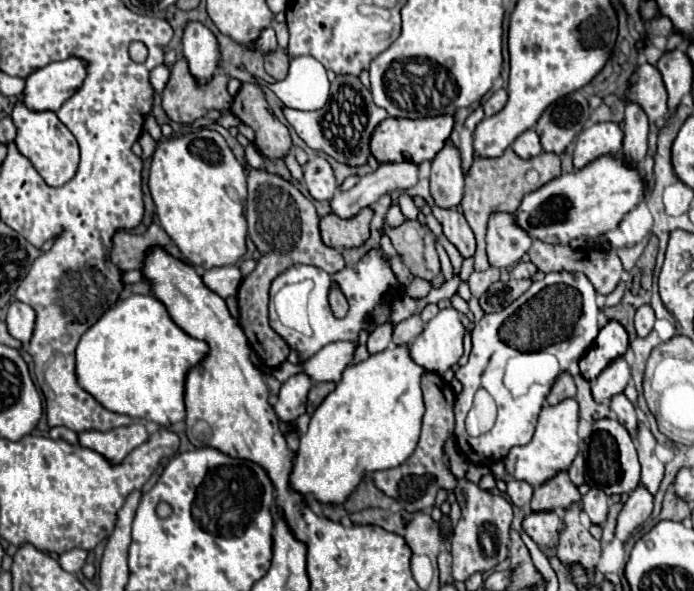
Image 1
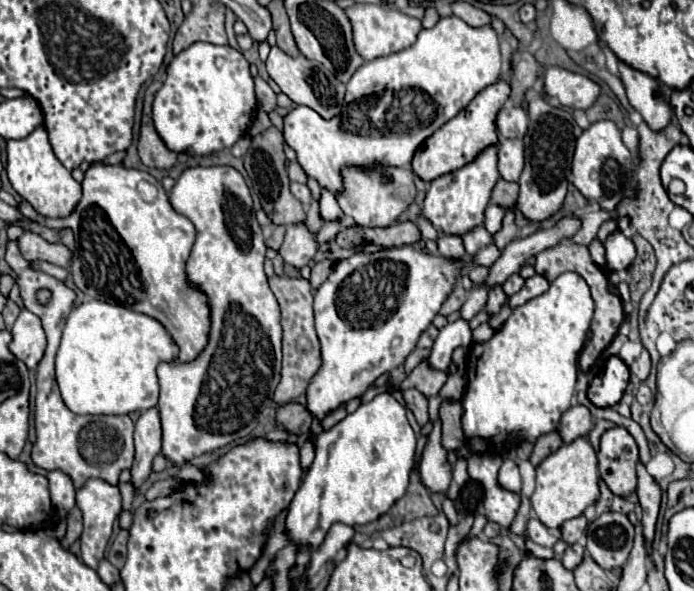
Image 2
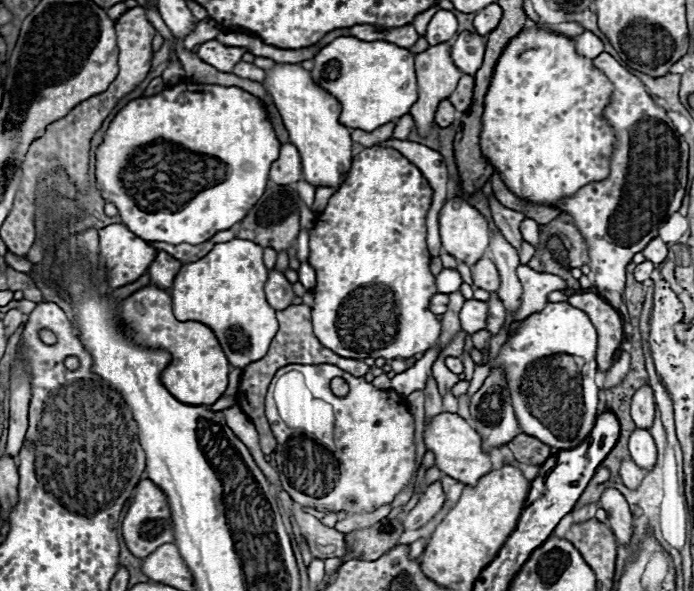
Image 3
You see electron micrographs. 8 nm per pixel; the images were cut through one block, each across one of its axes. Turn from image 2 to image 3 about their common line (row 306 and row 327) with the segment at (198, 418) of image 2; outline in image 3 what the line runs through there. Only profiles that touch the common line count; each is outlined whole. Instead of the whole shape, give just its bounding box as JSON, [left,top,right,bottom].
[172,238,278,368]

